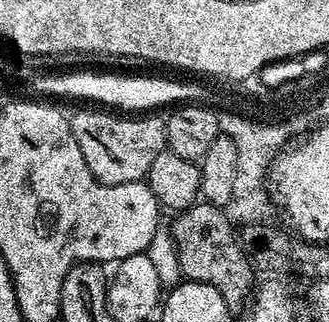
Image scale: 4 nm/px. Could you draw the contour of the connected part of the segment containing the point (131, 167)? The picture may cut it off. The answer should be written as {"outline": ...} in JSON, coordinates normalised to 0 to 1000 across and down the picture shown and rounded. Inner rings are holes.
{"outline":[[[298,335],[274,339],[286,342],[249,342],[237,357],[222,357],[213,366],[213,394],[231,422],[231,447],[243,447],[243,472],[255,472],[255,497],[274,531],[295,547],[301,565],[331,578],[435,562],[450,522],[462,522],[462,497],[474,497],[474,484],[486,484],[486,472],[508,463],[502,376],[489,363],[456,366],[468,360],[359,360],[371,366],[343,366],[343,351],[313,348]]]}

